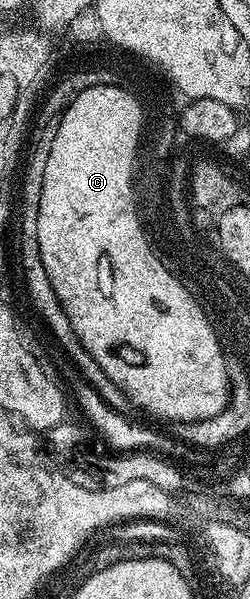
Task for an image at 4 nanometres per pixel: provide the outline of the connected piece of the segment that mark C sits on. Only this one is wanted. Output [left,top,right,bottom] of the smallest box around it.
[39,89,230,425]

